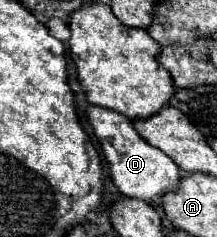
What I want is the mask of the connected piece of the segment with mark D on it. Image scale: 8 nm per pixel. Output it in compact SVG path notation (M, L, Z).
M88 104L86 120L92 124L94 134L100 140L104 160L110 168L110 178L120 194L154 204L160 200L160 196L166 190L178 186L180 176L182 176L180 168L162 150L150 146L144 138L140 138L138 132L134 130L132 122L126 116L122 116L114 110L108 110L108 108Z

